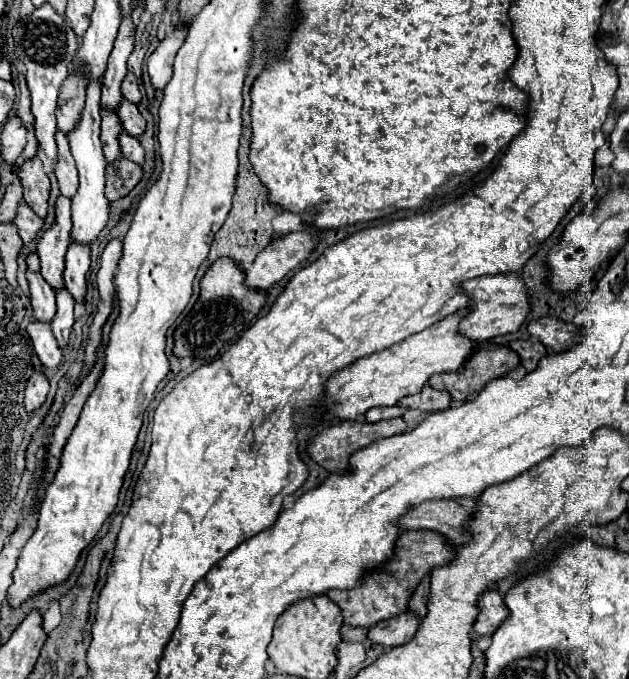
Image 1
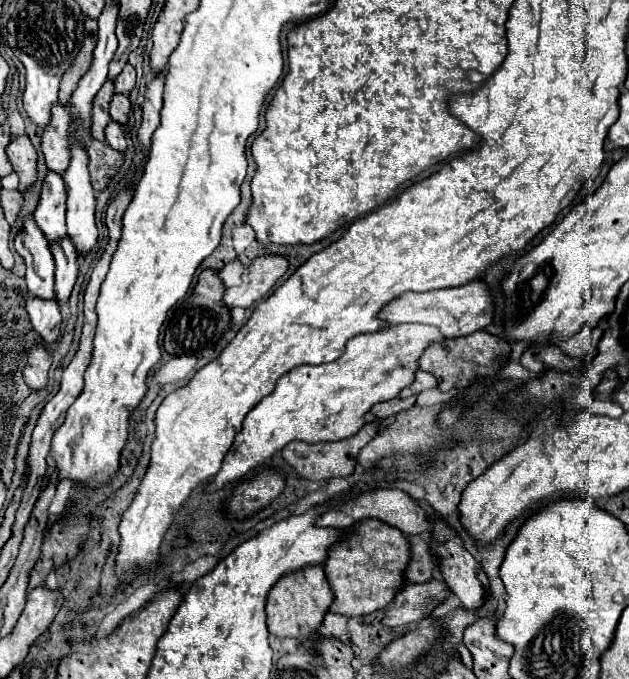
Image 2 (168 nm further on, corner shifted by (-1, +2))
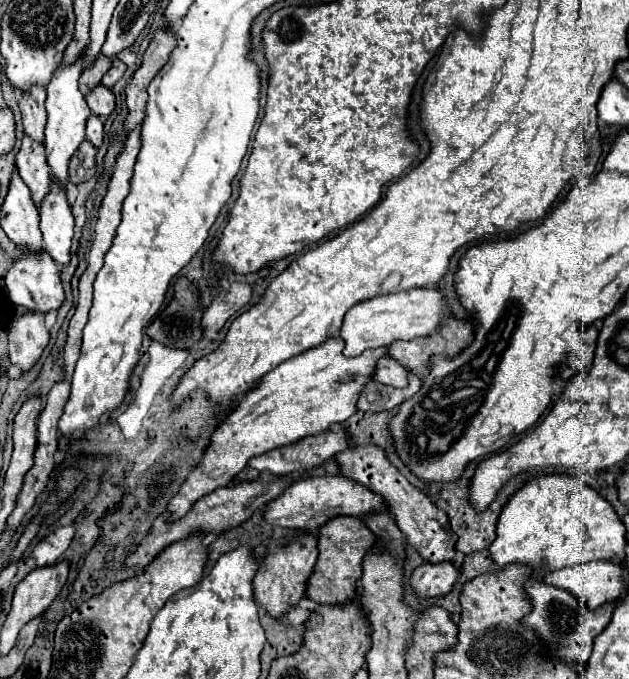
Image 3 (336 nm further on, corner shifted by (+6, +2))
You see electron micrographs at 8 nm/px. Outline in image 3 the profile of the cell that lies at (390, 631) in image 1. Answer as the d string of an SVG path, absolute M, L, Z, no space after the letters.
M451 562L441 564L421 564L411 574L411 588L419 598L437 598L451 592L455 580L459 576L459 568Z

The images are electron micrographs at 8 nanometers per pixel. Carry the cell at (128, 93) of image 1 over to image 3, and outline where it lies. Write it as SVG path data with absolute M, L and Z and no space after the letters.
M115 60L113 62L113 66L109 68L109 72L103 76L103 86L107 86L107 88L113 88L115 86L115 82L125 74L125 70L127 70L127 66L121 62L121 60Z

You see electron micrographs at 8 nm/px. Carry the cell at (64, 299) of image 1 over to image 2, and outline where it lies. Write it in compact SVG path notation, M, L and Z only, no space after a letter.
M68 236L52 244L52 254L56 260L56 298L64 304L78 278L78 250Z

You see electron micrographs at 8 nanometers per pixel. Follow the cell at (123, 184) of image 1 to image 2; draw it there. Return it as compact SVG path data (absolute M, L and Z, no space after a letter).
M92 138L88 146L88 170L90 170L90 182L96 192L106 188L108 180L120 170L124 162L124 154L112 150L108 144Z

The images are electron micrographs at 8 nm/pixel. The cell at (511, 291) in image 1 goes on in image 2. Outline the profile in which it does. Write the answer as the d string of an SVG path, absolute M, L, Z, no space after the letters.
M468 282L458 288L442 288L432 292L404 292L388 306L382 308L378 314L382 322L390 324L402 324L402 322L420 322L420 324L432 324L436 326L444 338L458 338L472 334L476 330L484 330L492 322L492 296L482 282Z

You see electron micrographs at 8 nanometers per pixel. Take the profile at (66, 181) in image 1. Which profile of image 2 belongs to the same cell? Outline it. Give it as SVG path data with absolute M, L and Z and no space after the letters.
M58 102L52 104L50 112L52 112L50 124L42 128L40 146L42 146L42 154L46 158L46 166L50 170L56 170L58 174L62 174L62 170L66 170L66 166L68 166L66 134L68 134L68 126L70 126L70 114Z

